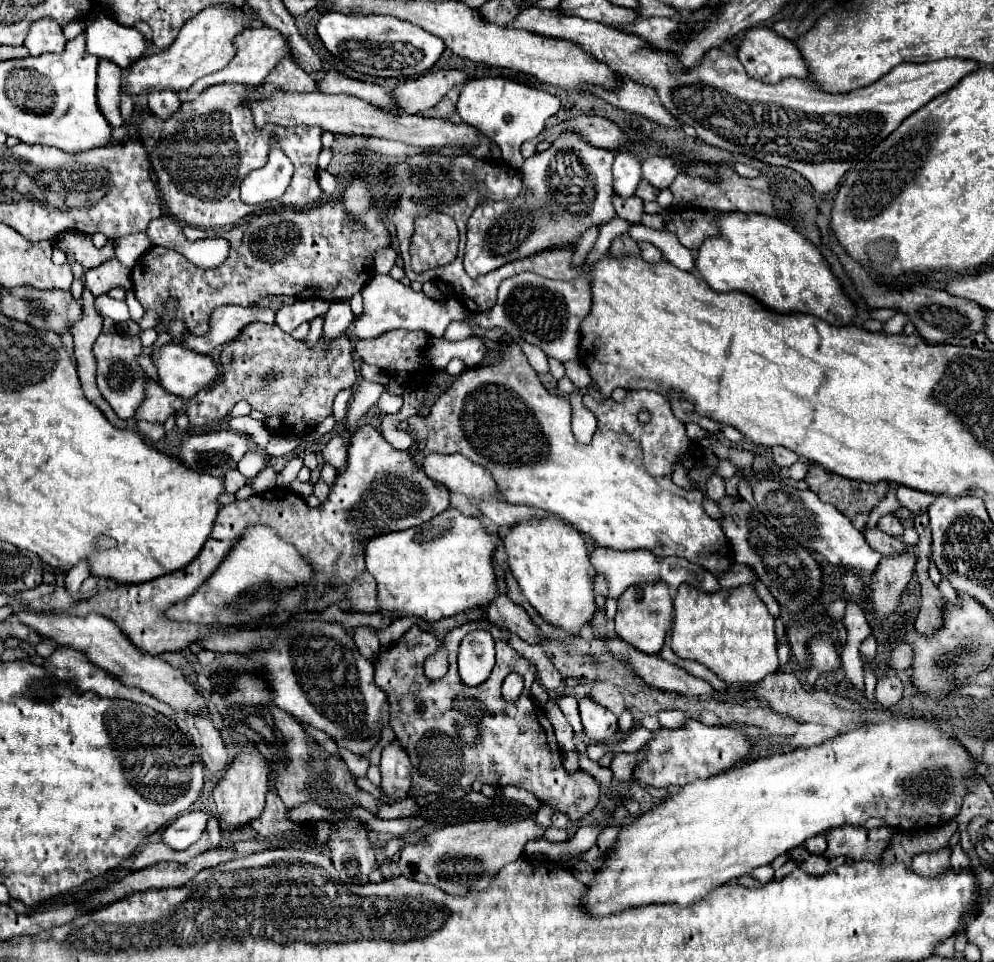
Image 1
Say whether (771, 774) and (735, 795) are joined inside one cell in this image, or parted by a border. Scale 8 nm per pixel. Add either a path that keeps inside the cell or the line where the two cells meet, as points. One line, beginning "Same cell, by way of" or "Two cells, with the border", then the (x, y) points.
Same cell, by way of (754, 784)

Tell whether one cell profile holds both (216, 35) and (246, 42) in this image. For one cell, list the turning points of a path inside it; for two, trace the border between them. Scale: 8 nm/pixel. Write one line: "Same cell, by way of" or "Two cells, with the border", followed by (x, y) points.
Two cells, with the border (178, 93), (182, 90), (188, 90), (200, 78), (213, 74), (218, 70), (223, 70), (234, 57), (234, 38), (249, 27)

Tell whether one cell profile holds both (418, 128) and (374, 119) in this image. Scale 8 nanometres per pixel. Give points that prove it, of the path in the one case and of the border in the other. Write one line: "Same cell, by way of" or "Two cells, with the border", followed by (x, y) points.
Same cell, by way of (409, 130)

